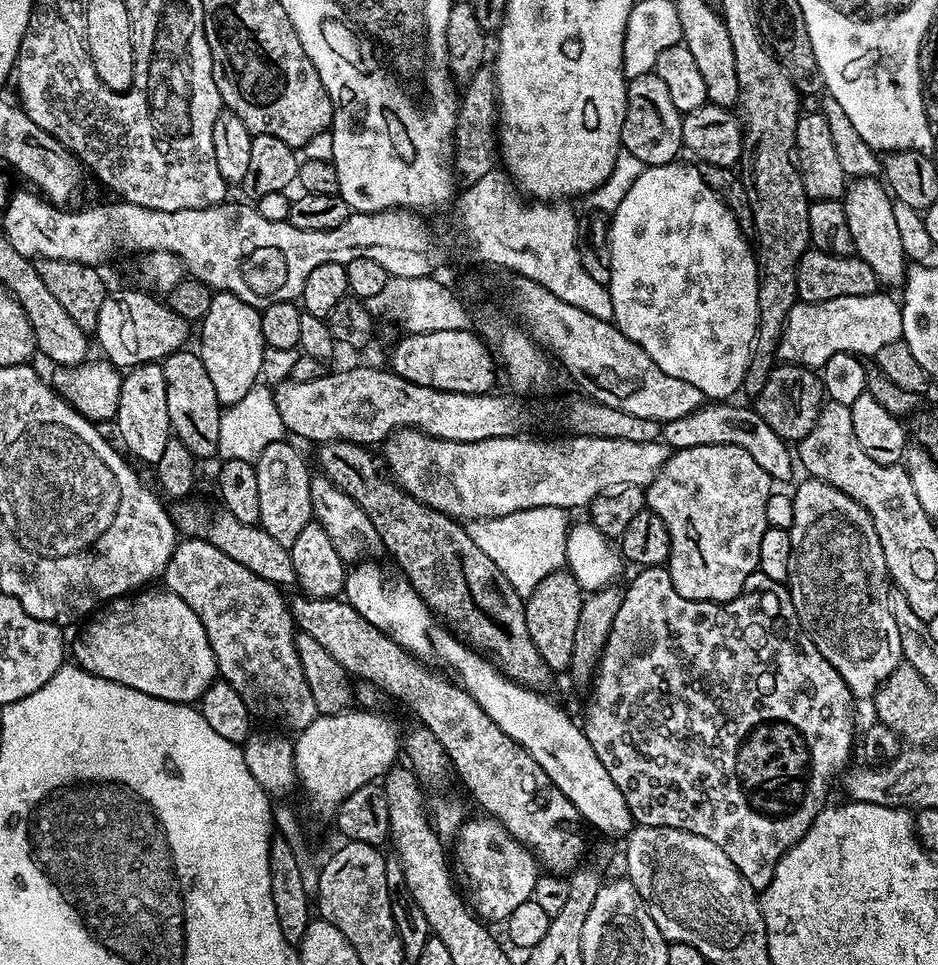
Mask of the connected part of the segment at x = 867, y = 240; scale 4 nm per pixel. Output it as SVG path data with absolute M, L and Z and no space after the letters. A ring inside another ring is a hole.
M861 176L849 183L842 201L846 210L846 222L854 238L855 255L874 270L881 285L899 285L905 278L906 257L903 252L901 235L894 219L893 197L877 177Z

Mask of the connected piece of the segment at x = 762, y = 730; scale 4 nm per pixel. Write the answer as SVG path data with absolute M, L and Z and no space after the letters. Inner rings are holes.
M667 567L642 568L635 574L637 576L629 582L628 588L623 589L622 606L618 606L610 638L600 655L600 667L591 689L588 721L582 724L584 733L588 735L590 746L594 746L594 754L598 754L602 766L606 766L610 778L614 778L614 786L622 790L622 798L626 798L633 821L655 828L680 828L683 832L710 838L710 842L717 844L734 861L746 882L750 882L752 888L762 890L774 878L778 861L807 834L816 815L826 807L827 800L824 799L828 796L832 775L849 763L848 755L852 752L852 692L838 670L824 660L818 646L814 646L801 628L794 602L781 581L766 578L764 572L757 570L750 574L740 595L733 600L717 602L682 598L678 590L674 590ZM651 638L652 645L643 648Z

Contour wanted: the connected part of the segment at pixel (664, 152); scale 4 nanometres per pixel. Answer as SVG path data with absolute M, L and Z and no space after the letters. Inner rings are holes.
M655 70L628 80L628 101L620 135L623 151L634 154L634 158L646 166L671 164L684 148L683 125L684 116L678 106L674 106L670 93L666 91L662 78L658 78Z

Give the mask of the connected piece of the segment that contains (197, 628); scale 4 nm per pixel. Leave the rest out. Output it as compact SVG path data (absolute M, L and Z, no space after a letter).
M140 590L135 594L107 601L83 625L85 628L76 636L76 645L73 648L71 645L71 655L73 652L76 655L73 656L75 663L98 678L142 690L142 694L150 694L154 698L162 698L175 704L192 704L199 701L200 695L217 679L214 650L206 638L206 630L198 614L194 614L194 610L190 610L190 606L186 606L186 602L178 598L178 594L167 590L148 591L150 590Z

